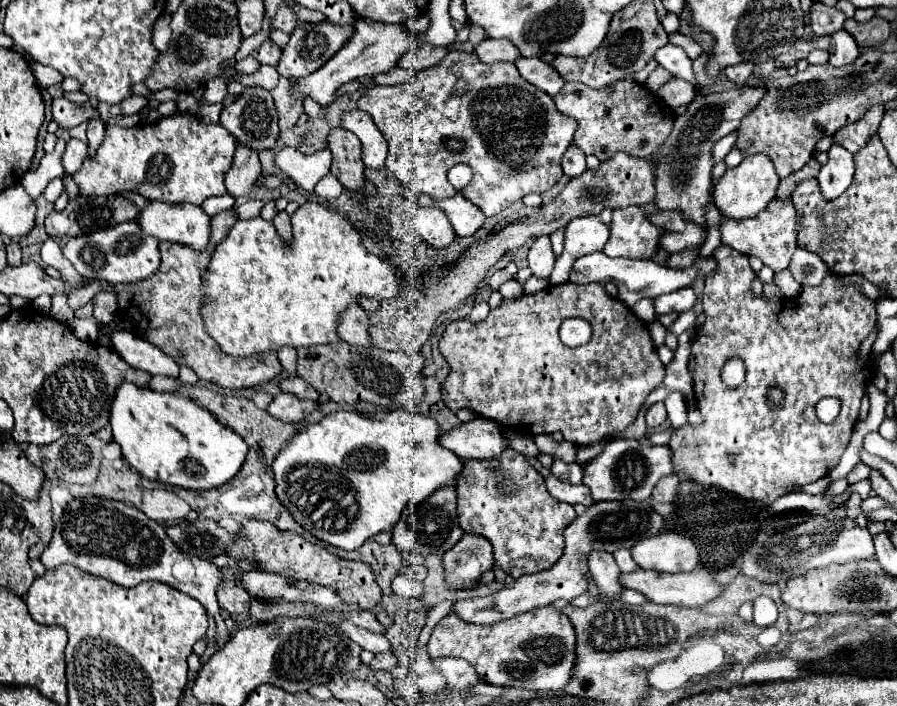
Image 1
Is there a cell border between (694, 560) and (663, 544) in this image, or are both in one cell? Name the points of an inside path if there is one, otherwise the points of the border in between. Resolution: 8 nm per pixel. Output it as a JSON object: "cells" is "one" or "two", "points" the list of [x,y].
{"cells":"one","points":[[680,545]]}

